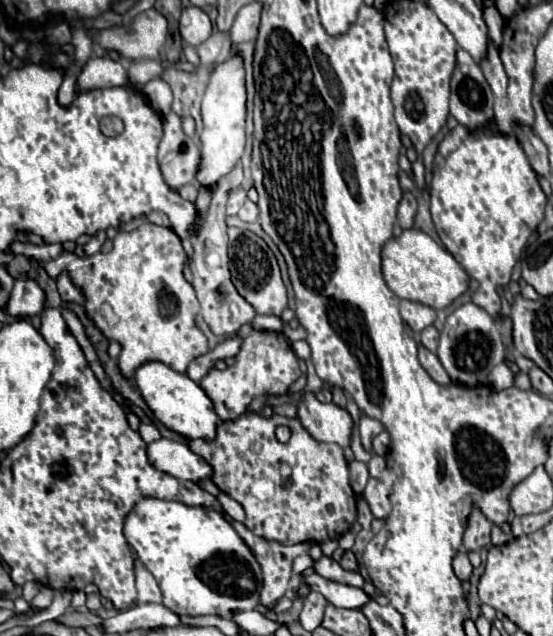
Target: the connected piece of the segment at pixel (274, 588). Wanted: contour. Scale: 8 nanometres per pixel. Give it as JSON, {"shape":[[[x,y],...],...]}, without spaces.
{"shape":[[[232,521],[234,529],[238,535],[244,539],[244,543],[252,549],[256,555],[262,573],[264,573],[264,587],[260,591],[260,603],[266,609],[274,609],[278,599],[286,593],[288,583],[290,583],[290,573],[292,573],[292,561],[306,553],[310,545],[280,545],[274,541],[264,541],[262,537],[256,537],[250,529],[246,529],[242,523]]]}

